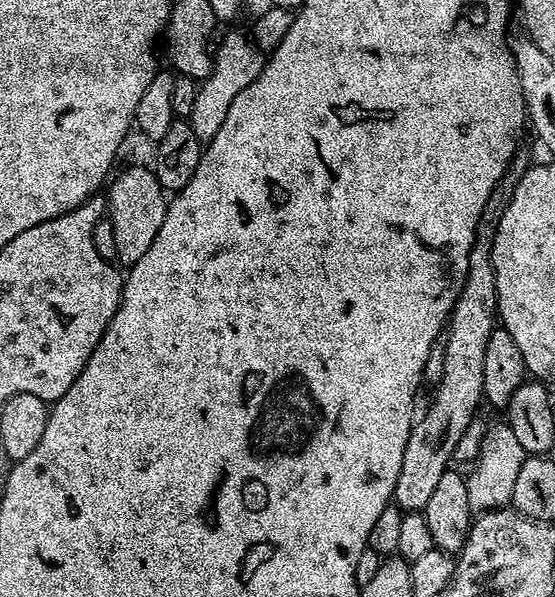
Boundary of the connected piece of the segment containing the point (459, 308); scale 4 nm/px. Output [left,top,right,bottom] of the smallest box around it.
[392,227,497,512]

